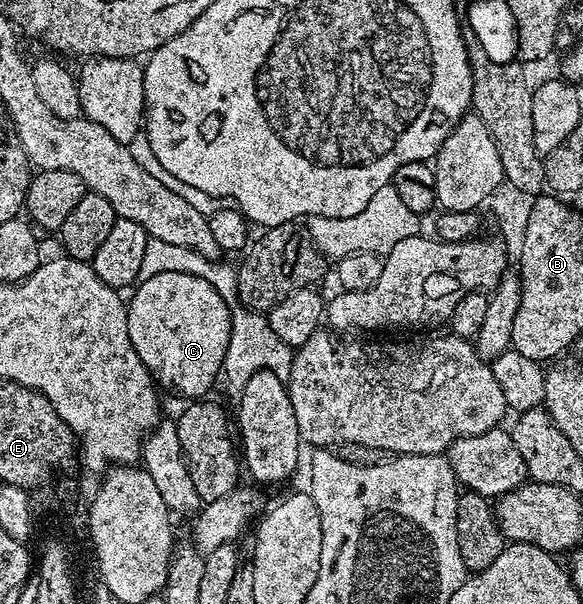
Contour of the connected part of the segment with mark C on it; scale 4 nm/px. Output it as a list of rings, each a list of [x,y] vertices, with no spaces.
[[[161,272],[157,276],[140,282],[134,288],[135,296],[129,299],[127,308],[127,324],[129,325],[129,341],[133,341],[133,349],[137,349],[137,357],[141,357],[141,361],[147,366],[147,372],[151,374],[151,378],[155,380],[160,388],[168,387],[171,391],[176,391],[179,395],[184,395],[184,400],[199,401],[204,398],[203,395],[215,383],[215,378],[220,378],[223,370],[223,362],[225,361],[226,349],[229,347],[230,327],[231,327],[231,310],[227,307],[227,303],[222,299],[221,293],[217,293],[217,289],[193,273],[185,272]]]

